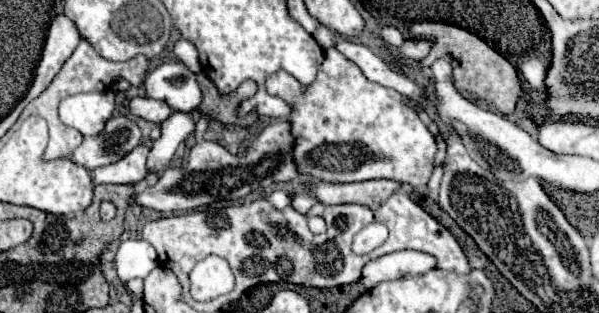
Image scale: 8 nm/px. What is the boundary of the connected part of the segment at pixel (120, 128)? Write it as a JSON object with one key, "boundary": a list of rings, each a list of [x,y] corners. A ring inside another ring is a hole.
{"boundary":[[[117,115],[111,117],[99,135],[85,137],[83,143],[71,153],[71,161],[93,171],[123,159],[131,149],[141,143],[141,131],[131,119]]]}

